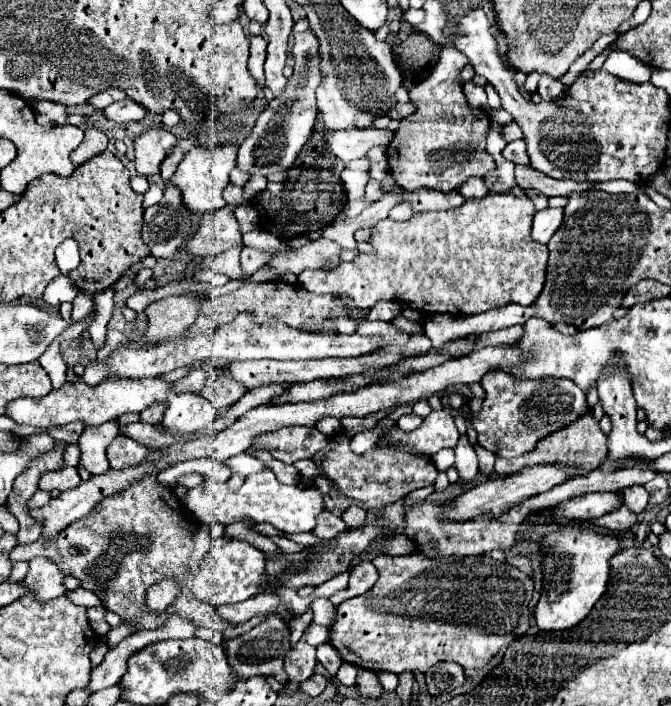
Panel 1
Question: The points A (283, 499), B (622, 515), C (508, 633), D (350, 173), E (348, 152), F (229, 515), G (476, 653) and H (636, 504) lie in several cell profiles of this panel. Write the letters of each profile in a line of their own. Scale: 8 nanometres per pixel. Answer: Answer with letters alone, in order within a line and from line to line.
A F
B
C G
D
E
H

